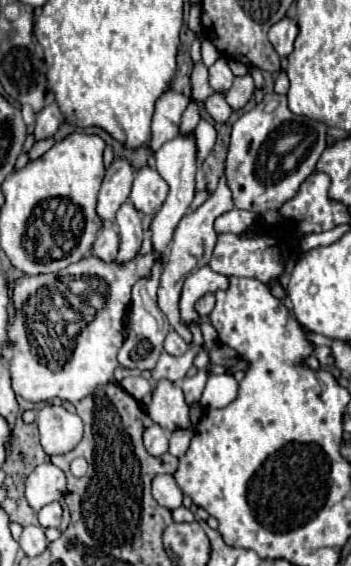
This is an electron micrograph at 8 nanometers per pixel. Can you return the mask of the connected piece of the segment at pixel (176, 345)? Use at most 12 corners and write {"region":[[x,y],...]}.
{"region":[[177,332],[165,338],[165,352],[179,356],[187,352],[187,344]]}

